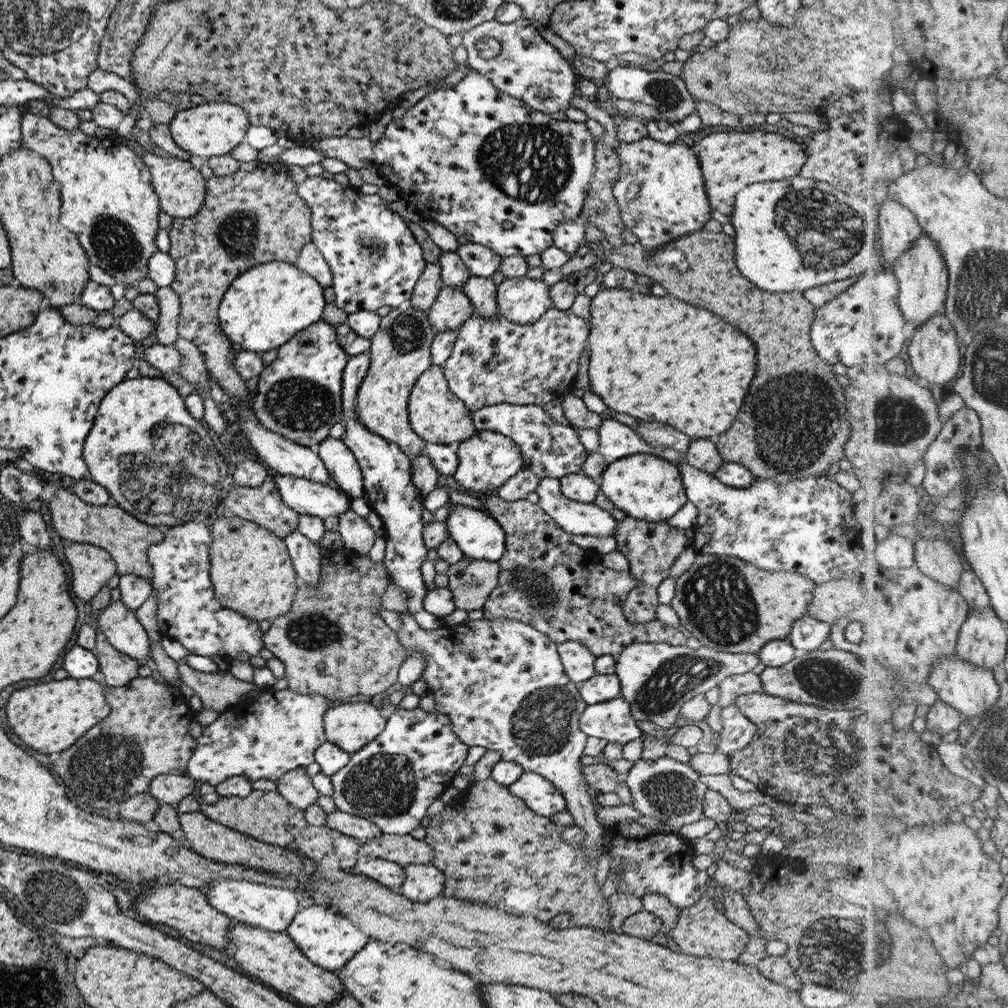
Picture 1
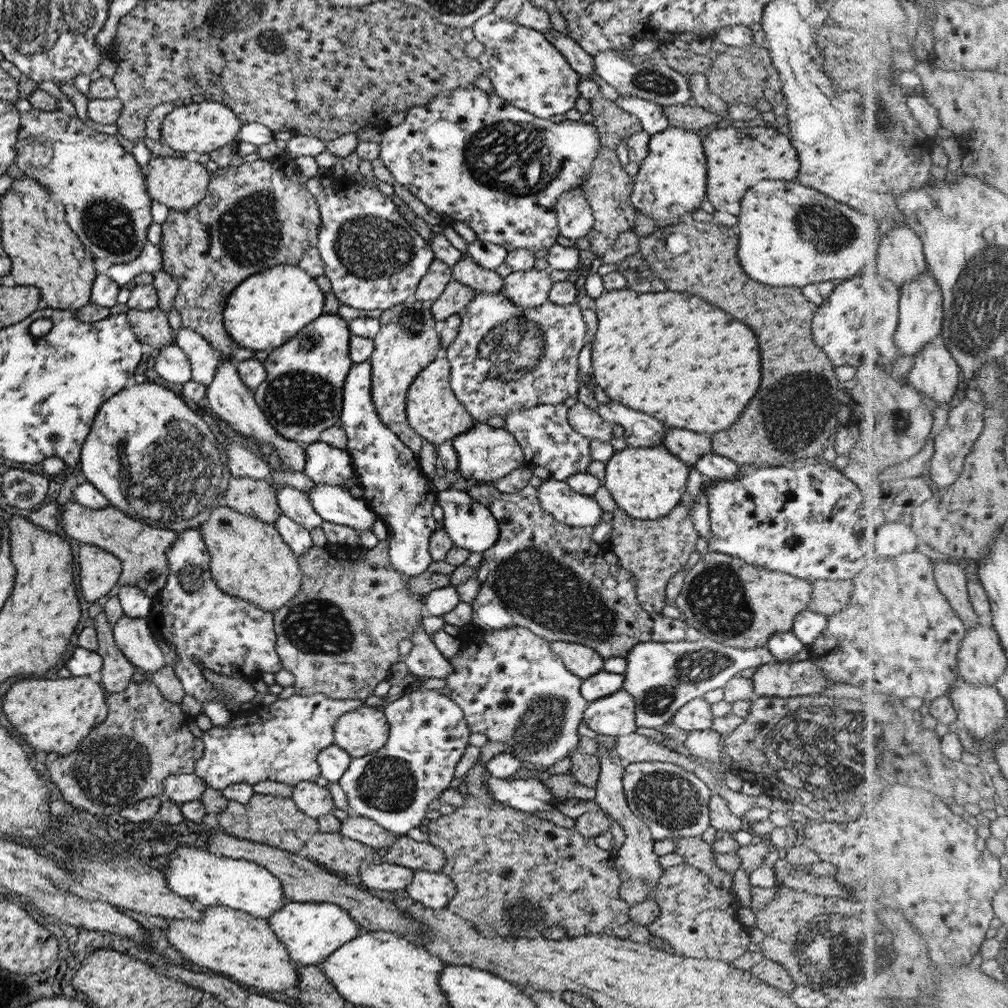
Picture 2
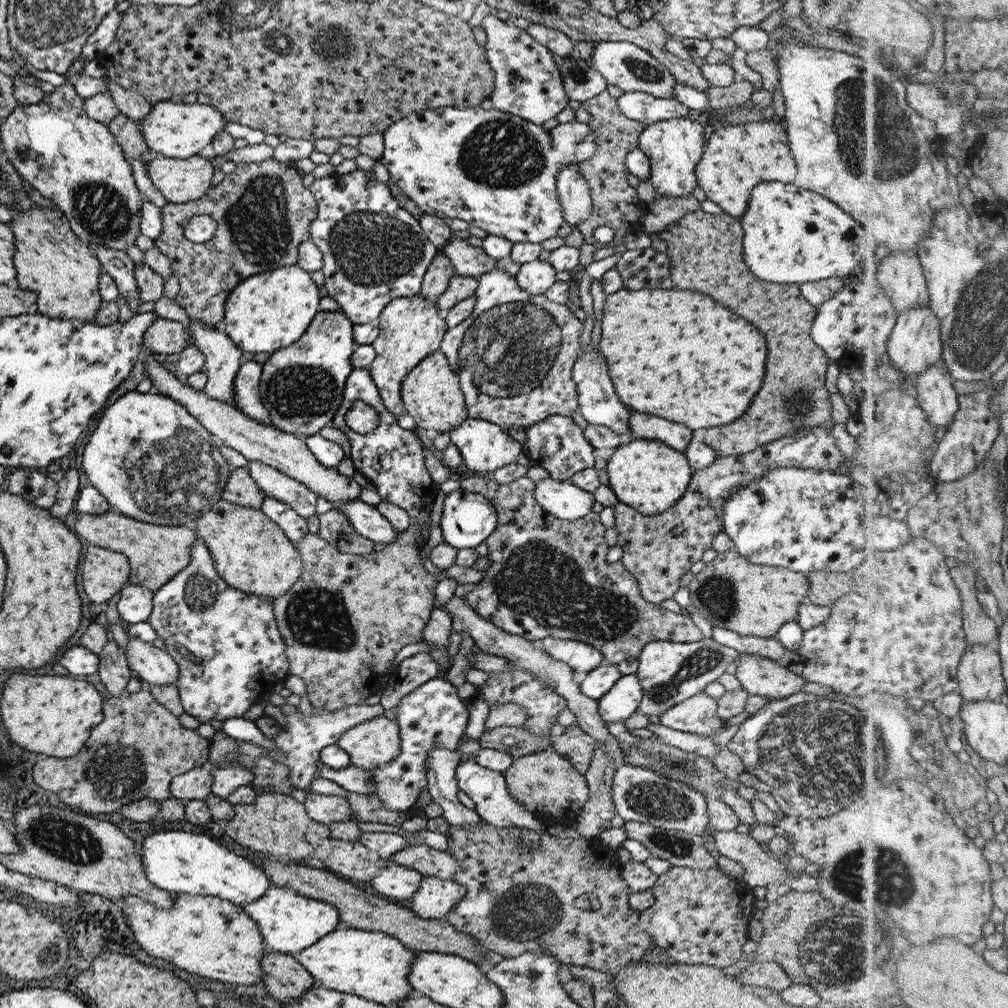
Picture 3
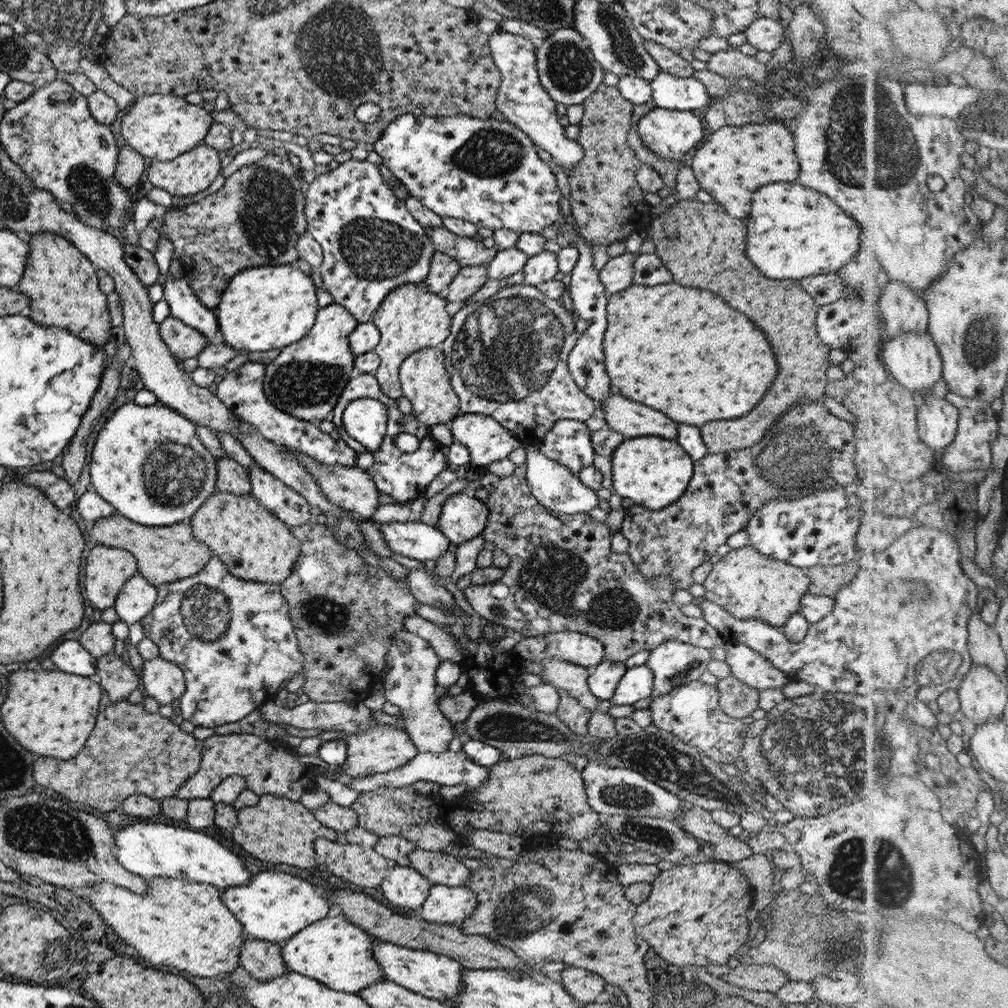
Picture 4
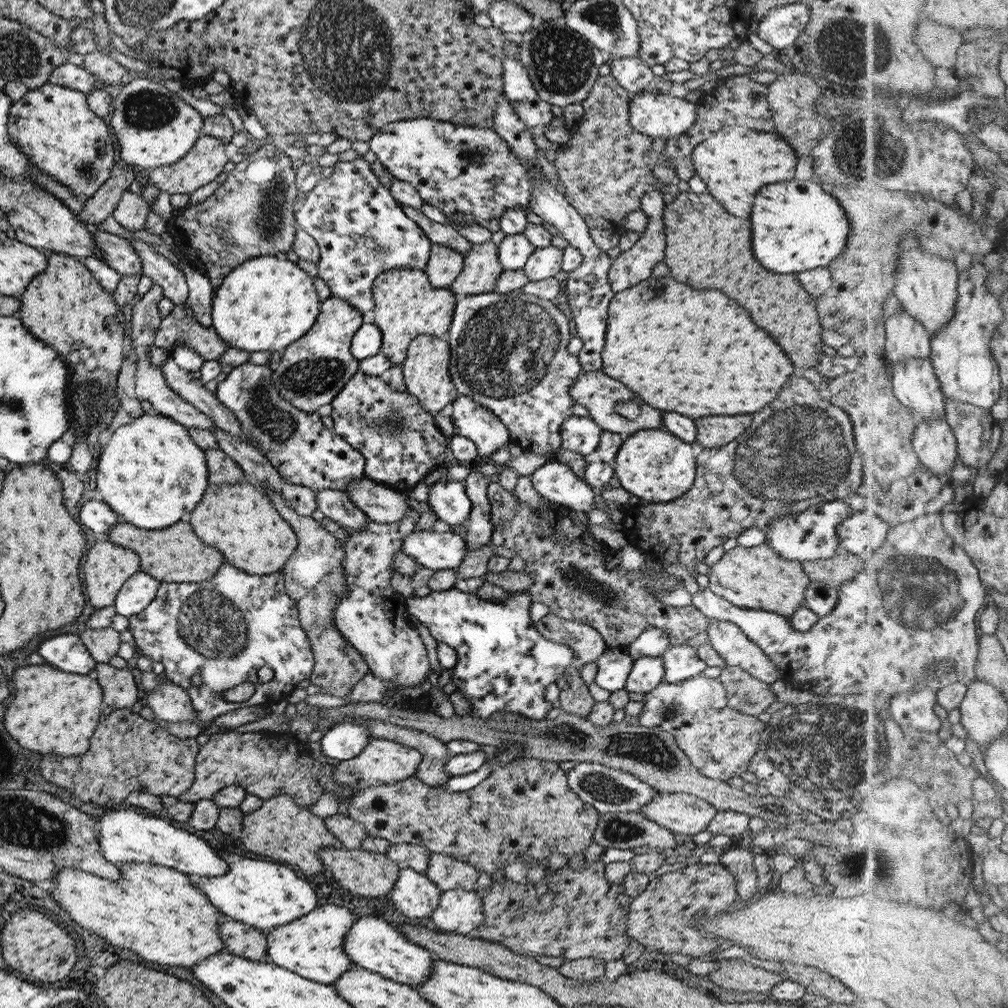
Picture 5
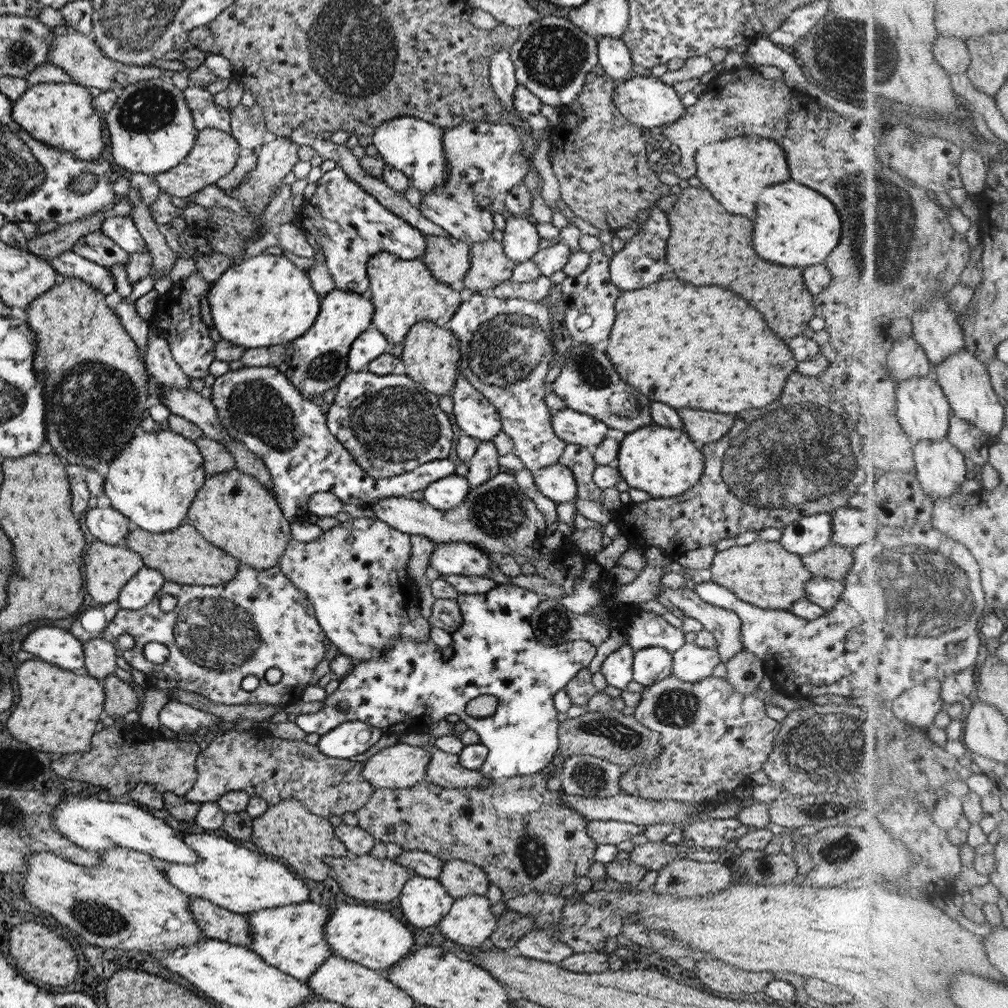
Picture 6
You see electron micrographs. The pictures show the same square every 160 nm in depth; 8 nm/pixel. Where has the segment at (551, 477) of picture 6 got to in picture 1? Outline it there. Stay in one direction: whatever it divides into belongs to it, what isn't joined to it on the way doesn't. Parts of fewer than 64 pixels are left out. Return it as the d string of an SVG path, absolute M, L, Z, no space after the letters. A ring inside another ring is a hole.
M557 478L539 479L534 490L539 505L561 530L572 535L611 537L616 525L610 513L593 502L581 504L561 496Z

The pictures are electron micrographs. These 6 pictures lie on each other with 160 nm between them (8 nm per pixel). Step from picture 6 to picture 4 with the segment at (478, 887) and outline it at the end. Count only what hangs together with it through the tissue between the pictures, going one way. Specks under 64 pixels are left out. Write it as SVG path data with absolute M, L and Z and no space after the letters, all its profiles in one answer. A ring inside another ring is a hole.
M414 848L408 854L410 867L424 876L431 884L443 886L464 886L470 871L452 855L442 851L428 851Z

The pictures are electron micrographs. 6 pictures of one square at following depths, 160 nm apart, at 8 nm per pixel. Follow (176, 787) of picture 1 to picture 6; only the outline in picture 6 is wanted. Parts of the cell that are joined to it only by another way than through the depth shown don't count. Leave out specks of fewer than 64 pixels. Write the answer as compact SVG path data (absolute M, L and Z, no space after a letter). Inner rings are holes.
M249 729L243 732L231 730L215 733L207 738L208 745L197 753L195 769L196 781L184 794L187 802L216 802L225 792L243 791L250 797L262 798L268 805L277 804L282 800L293 798L298 800L309 812L320 817L341 816L343 812L359 810L376 789L368 780L361 776L361 764L347 759L328 758L316 745L303 741L280 739L269 736L264 729Z

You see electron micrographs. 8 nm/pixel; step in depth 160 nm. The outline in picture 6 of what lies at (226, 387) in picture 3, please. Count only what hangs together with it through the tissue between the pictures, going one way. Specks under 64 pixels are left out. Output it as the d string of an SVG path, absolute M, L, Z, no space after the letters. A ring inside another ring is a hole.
M110 213L103 220L99 232L105 235L106 238L111 239L115 245L119 246L127 254L149 253L130 216L117 216Z

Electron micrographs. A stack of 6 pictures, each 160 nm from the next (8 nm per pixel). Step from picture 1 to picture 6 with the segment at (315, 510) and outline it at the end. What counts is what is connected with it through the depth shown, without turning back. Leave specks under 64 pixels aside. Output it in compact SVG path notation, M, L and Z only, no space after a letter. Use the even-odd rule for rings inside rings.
M465 542L435 544L430 554L429 566L440 575L483 576L487 579L489 559L477 547Z

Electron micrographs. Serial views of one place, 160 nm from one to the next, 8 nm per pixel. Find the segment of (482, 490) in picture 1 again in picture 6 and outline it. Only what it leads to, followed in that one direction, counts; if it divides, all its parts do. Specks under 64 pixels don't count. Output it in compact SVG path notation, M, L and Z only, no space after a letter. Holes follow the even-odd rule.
M461 373L456 375L450 395L452 398L453 420L462 430L461 434L470 436L478 441L491 441L501 430L500 418L495 407L481 392L473 388L473 385Z

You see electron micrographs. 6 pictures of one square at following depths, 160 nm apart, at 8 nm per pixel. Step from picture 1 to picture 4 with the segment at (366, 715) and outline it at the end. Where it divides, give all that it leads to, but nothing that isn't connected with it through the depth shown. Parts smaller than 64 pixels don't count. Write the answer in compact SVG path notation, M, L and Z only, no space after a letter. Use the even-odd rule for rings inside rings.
M382 725L375 728L361 731L357 734L345 734L339 731L326 731L316 735L320 742L326 742L333 739L343 739L346 742L347 757L343 764L339 765L338 770L348 774L351 778L363 778L370 774L389 772L405 763L411 761L416 756L417 749L409 738L409 735L402 730L394 727Z

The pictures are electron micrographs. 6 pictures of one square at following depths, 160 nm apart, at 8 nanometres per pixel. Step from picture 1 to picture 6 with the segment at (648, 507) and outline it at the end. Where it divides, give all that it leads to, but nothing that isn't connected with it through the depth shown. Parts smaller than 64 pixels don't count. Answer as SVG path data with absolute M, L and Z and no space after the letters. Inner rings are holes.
M652 422L624 433L614 465L629 487L647 493L650 498L663 499L679 496L691 488L701 476L704 462L702 452L682 429L665 428Z

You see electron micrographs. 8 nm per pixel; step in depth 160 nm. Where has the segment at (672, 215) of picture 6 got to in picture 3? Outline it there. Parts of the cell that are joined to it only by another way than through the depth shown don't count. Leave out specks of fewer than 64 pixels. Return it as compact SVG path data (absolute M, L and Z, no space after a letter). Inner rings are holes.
M701 209L681 216L679 220L665 226L663 230L655 233L650 241L650 248L663 254L669 261L671 280L681 290L697 290L731 312L743 316L753 324L767 340L767 364L765 364L765 378L755 394L747 412L735 420L721 425L719 428L706 428L703 442L712 448L718 456L742 455L763 446L772 440L794 435L799 429L805 430L814 426L821 426L830 418L829 392L832 388L831 378L833 370L825 354L811 340L810 326L816 313L816 307L800 296L796 284L767 284L755 280L753 274L743 264L741 254L741 228L739 224L729 218L727 214L705 214Z

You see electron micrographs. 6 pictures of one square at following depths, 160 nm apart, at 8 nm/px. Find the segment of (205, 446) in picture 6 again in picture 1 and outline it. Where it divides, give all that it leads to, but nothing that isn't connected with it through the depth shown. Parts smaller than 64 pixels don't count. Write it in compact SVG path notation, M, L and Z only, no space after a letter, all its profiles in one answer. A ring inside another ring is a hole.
M271 477L265 479L259 486L256 486L257 488L245 487L227 483L222 492L219 507L224 507L227 513L231 513L237 516L237 518L248 520L258 524L260 527L266 528L281 539L288 532L296 529L298 512L291 510L281 500L281 496L275 490L276 484Z

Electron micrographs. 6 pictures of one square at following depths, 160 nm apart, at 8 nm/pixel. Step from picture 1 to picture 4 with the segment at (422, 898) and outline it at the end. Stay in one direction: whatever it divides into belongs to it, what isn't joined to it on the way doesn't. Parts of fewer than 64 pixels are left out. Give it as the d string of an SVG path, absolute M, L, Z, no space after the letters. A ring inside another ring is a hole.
M432 884L417 916L430 923L459 925L475 910L475 895L465 886Z

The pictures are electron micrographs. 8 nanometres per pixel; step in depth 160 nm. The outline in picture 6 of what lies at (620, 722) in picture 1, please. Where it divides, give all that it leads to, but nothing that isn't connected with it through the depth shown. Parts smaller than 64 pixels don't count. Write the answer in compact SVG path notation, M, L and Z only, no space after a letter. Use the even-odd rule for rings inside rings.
M654 646L640 648L632 656L632 680L649 686L671 673L672 664L672 656L665 649Z

